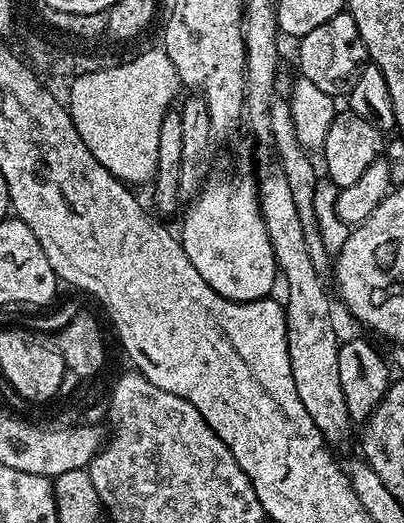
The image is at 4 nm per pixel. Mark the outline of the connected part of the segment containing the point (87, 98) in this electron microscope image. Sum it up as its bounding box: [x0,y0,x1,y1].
[67,49,182,185]

